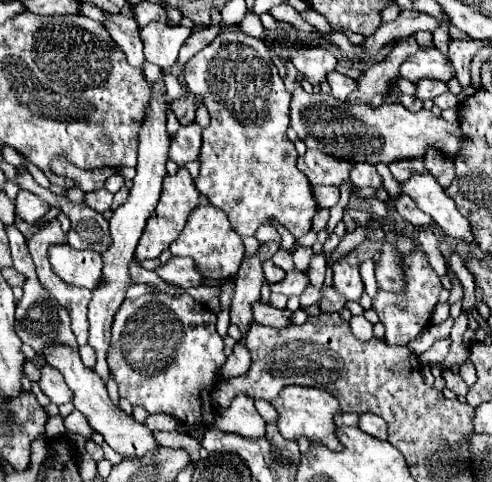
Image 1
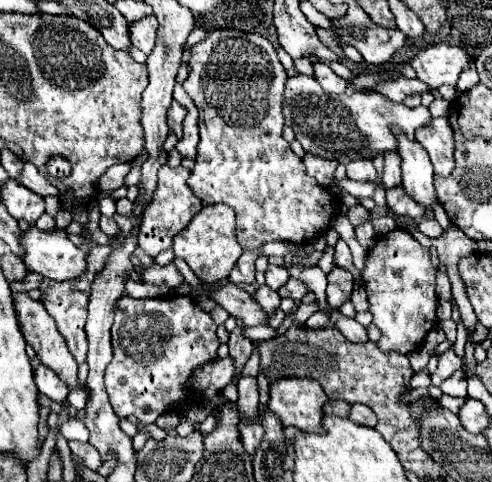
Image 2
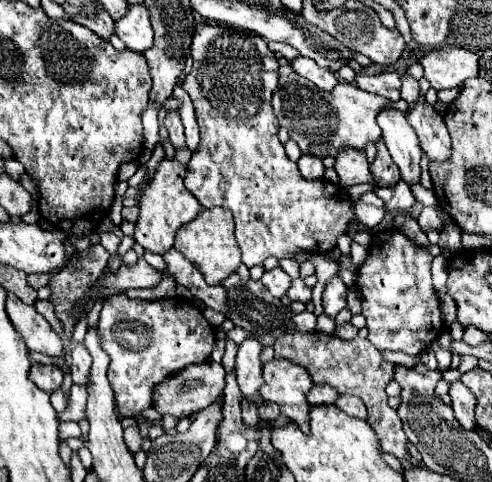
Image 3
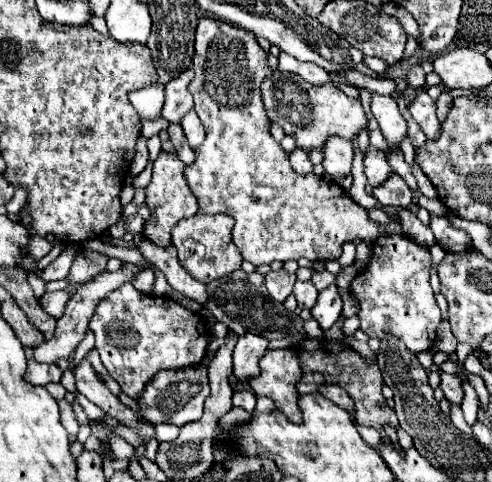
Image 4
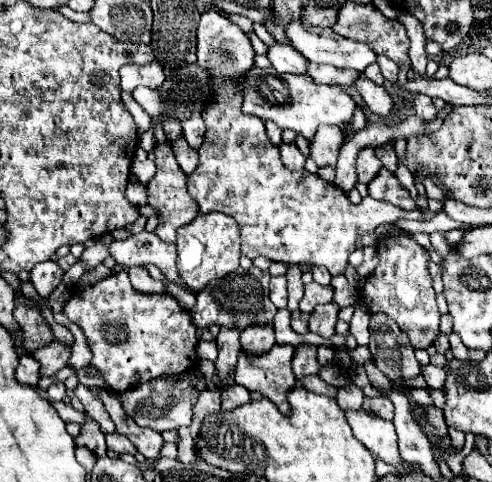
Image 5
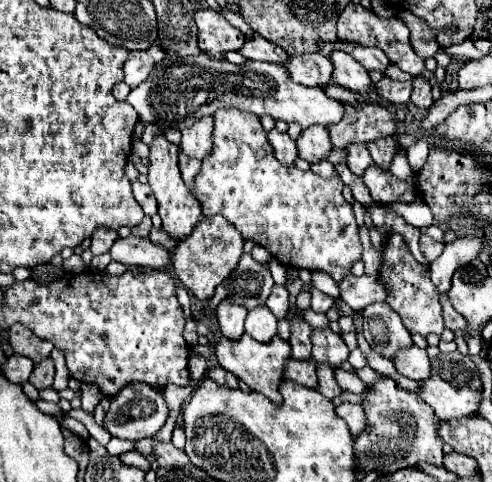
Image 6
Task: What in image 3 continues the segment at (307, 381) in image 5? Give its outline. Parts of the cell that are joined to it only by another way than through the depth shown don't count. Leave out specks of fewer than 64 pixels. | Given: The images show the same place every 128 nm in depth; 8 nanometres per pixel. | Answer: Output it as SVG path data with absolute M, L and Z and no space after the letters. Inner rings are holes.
M340 394L338 398L336 398L336 406L340 408L340 410L344 410L346 414L350 414L350 416L354 416L354 418L366 418L366 406L362 404L362 400L360 398L356 398L356 396L344 396L344 394Z

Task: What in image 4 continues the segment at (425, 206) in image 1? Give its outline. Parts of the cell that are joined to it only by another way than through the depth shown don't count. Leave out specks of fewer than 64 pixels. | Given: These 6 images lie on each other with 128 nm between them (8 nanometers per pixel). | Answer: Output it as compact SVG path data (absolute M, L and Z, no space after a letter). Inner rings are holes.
M372 94L372 114L378 120L384 138L392 148L398 148L398 144L406 136L406 120L398 112L398 104L394 96L376 96Z

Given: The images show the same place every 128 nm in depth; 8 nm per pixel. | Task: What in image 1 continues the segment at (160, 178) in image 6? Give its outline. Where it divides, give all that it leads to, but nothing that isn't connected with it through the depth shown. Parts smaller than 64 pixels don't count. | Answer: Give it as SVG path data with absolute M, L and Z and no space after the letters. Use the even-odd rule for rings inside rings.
M180 168L174 176L164 176L160 202L158 202L156 210L152 212L152 216L148 218L148 224L144 228L144 234L142 234L140 242L138 242L136 260L158 258L174 242L174 238L178 236L178 232L186 226L188 216L200 204L198 198L200 198L200 192L194 188L194 180L192 180L192 176L190 176L190 172L186 168Z

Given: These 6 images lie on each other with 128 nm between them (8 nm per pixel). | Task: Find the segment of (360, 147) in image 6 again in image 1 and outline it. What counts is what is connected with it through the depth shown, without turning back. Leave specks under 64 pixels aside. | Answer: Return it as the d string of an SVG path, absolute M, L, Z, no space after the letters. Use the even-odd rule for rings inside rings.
M422 158L398 160L398 162L392 162L388 168L398 182L406 182L412 176L412 172L424 172L424 162L422 162Z

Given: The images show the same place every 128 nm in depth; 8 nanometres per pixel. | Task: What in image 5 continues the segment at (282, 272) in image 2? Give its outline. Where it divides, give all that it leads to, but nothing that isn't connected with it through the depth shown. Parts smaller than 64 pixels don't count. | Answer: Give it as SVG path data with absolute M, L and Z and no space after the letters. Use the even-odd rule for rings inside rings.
M286 276L270 280L270 300L276 308L286 308Z

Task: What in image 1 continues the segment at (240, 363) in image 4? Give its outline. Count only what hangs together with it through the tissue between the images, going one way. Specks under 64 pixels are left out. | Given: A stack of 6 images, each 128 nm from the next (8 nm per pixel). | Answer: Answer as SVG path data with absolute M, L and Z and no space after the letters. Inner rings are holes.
M236 396L230 408L216 412L216 420L212 428L222 430L222 432L240 434L244 438L256 438L256 436L264 436L266 422L256 412L254 400L250 396Z

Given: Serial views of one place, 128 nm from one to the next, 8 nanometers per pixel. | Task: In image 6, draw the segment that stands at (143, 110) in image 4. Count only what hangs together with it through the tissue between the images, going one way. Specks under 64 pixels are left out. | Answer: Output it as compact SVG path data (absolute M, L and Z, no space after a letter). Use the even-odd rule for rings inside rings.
M152 44L148 50L130 52L128 60L124 64L124 82L130 88L136 88L142 80L148 78L154 64L164 60L164 50L158 44Z

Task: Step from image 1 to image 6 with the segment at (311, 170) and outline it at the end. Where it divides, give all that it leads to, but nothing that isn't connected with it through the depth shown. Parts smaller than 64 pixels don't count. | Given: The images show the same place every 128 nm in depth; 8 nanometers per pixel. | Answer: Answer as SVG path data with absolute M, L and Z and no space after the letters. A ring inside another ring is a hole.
M272 128L270 132L266 132L270 146L274 148L274 156L280 164L284 166L292 166L296 160L296 142L288 136L288 134L280 134L276 128Z

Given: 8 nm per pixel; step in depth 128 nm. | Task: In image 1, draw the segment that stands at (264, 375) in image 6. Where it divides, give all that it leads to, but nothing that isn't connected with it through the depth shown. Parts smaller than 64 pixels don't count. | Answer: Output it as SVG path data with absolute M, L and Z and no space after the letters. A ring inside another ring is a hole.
M288 386L284 388L276 400L272 400L272 406L278 412L276 426L284 438L298 438L298 436L308 436L310 440L320 440L326 444L330 450L340 450L342 444L338 442L334 434L334 414L340 412L338 400L320 388L308 388L308 386Z

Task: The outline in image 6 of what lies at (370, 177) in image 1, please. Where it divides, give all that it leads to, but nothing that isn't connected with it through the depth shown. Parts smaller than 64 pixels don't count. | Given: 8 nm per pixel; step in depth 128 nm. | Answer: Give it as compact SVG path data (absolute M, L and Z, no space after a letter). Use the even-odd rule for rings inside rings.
M312 126L302 130L296 140L296 148L298 148L298 156L310 164L324 160L332 150L328 130L324 126Z

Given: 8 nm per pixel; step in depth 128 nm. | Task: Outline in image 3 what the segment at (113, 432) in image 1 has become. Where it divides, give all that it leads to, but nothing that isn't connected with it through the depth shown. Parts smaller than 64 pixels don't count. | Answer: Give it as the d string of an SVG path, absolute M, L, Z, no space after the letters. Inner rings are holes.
M12 292L6 296L6 312L14 328L22 334L28 350L48 356L64 356L60 336L50 328L46 318L34 306L26 306Z

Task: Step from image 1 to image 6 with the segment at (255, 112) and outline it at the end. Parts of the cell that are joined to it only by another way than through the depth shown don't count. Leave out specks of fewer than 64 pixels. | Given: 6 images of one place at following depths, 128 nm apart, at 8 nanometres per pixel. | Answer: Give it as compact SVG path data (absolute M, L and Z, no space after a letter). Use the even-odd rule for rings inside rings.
M198 10L194 14L196 26L198 26L198 46L210 56L210 58L224 58L226 52L232 52L242 46L244 36L240 30L236 30L232 24L224 20L214 10ZM216 112L214 114L214 150L202 162L202 170L196 176L192 194L202 204L202 214L222 214L228 218L244 238L254 240L264 246L274 258L284 266L306 268L310 272L324 270L336 282L350 274L350 268L360 260L362 244L358 236L358 224L354 218L352 206L342 196L340 178L320 178L318 174L306 170L300 172L292 166L284 168L268 144L266 132L260 126L260 120L246 112ZM412 200L410 203L394 202L387 205L388 208L394 210L398 216L402 216L408 224L416 226L416 228L422 228L422 226L430 226L434 220L432 220L432 210L428 208L426 202L422 200Z

